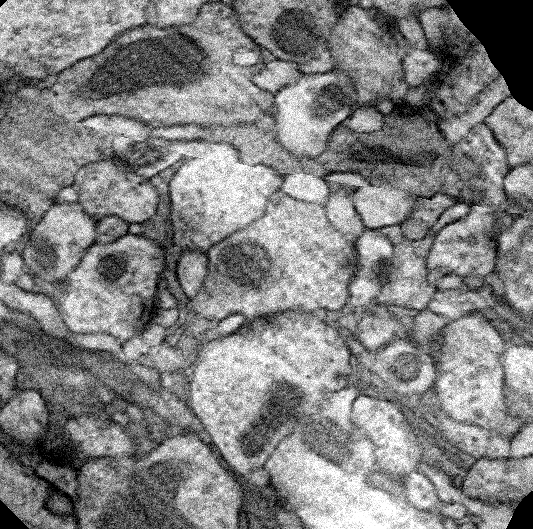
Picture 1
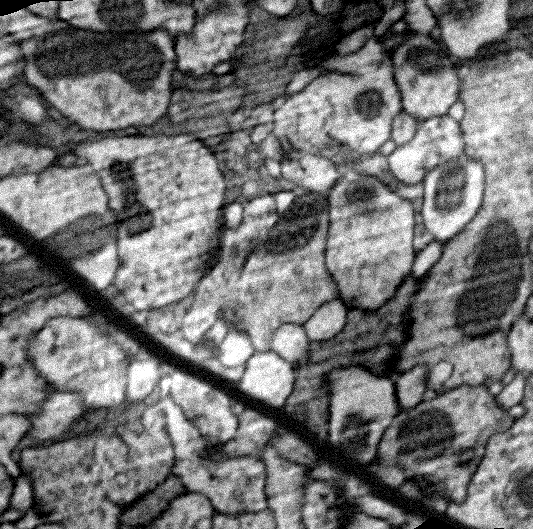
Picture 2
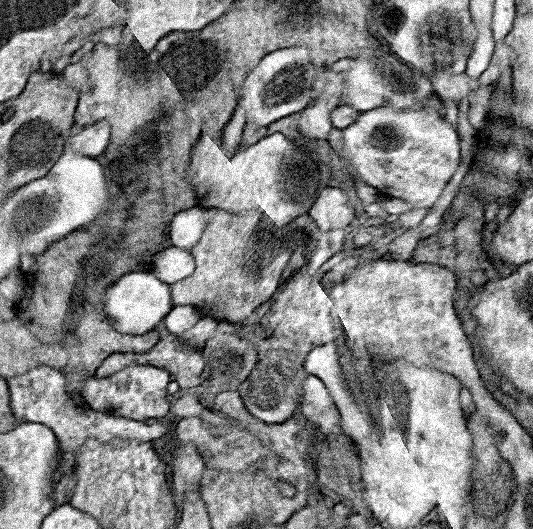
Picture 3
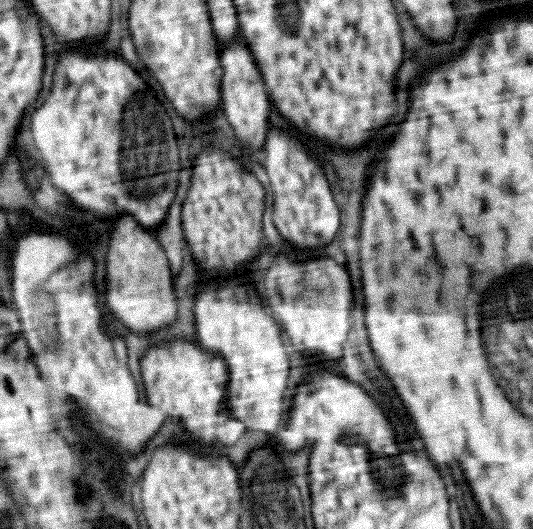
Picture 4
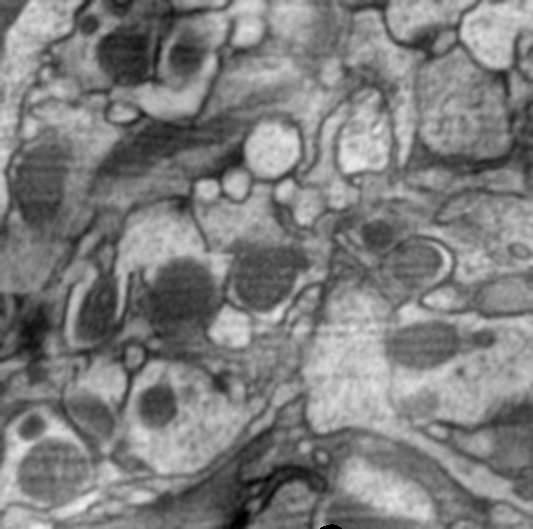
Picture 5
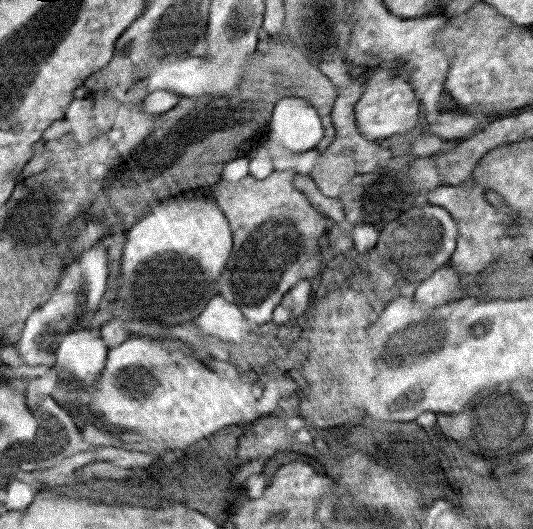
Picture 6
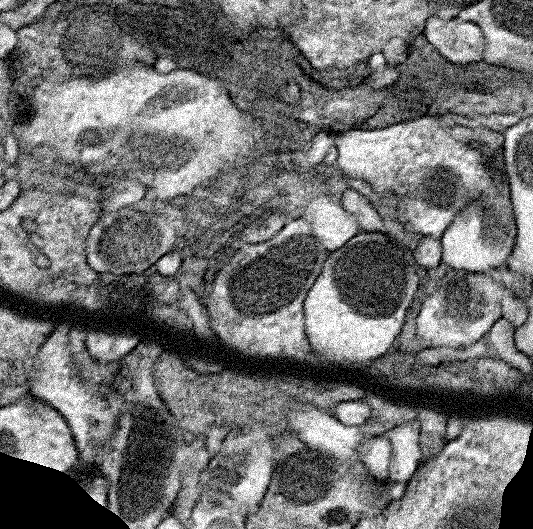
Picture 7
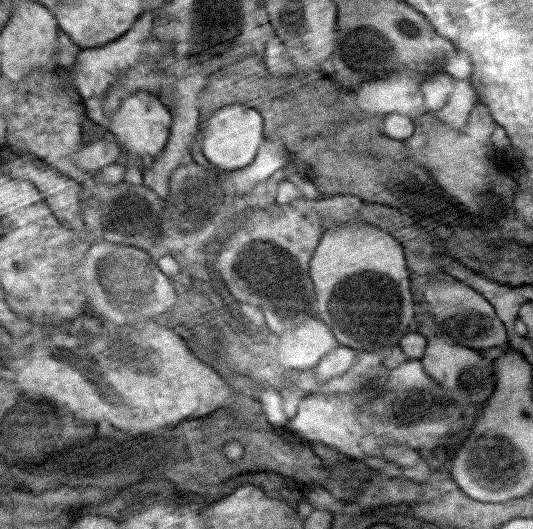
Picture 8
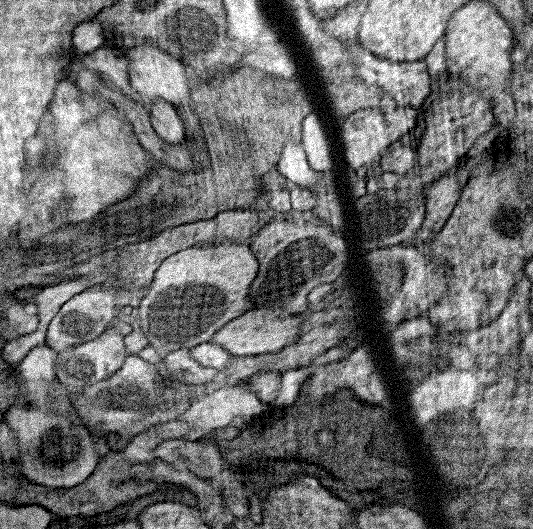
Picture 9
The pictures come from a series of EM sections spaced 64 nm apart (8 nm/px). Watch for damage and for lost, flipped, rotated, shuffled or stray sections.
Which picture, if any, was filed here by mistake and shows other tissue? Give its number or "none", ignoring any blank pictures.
4

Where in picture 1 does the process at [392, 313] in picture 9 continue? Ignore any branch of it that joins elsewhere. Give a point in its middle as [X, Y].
[406, 367]

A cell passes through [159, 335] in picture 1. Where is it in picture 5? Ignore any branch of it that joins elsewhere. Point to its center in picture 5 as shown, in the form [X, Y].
[236, 388]

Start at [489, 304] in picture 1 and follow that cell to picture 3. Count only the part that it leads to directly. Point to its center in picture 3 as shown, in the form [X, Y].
[188, 406]

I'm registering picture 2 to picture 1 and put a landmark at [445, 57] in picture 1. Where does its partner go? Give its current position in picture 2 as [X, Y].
[350, 505]

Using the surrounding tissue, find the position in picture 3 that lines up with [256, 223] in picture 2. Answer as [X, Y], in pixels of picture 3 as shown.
[323, 246]

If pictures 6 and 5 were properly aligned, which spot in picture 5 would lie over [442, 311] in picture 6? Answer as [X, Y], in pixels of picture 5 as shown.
[448, 319]

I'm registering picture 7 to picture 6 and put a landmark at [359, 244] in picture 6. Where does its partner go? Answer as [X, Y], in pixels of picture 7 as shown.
[176, 260]

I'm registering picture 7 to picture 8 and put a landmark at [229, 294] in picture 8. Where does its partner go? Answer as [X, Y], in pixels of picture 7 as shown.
[236, 249]

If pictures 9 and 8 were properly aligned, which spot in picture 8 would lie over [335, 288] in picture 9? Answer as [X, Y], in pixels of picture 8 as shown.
[238, 310]

